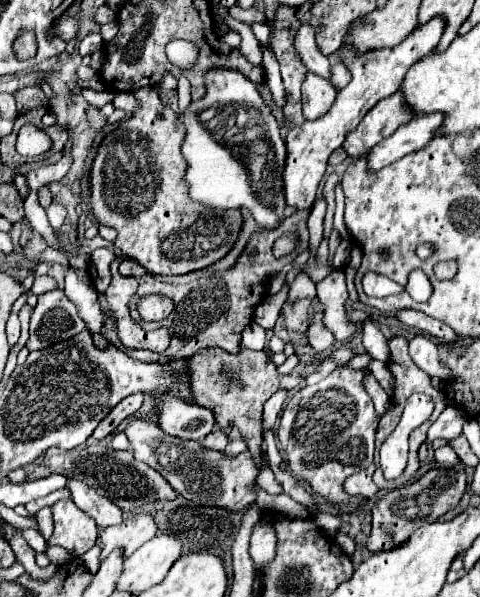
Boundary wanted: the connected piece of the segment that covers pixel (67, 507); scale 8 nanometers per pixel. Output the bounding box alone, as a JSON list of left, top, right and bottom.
[48,500,98,556]

